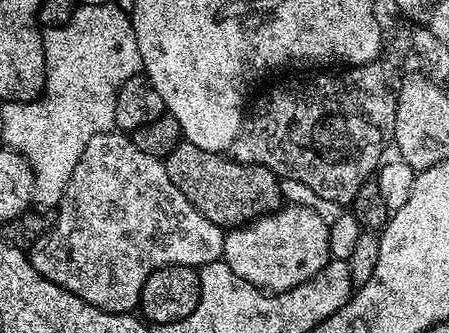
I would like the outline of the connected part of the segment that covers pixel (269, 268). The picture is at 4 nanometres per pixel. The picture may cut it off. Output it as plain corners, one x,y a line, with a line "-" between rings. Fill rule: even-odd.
287,203
259,220
229,229
224,238
222,259
237,276
244,278
244,282
263,292
287,292
320,274
320,270
330,263
329,233
330,225
316,214
316,210

